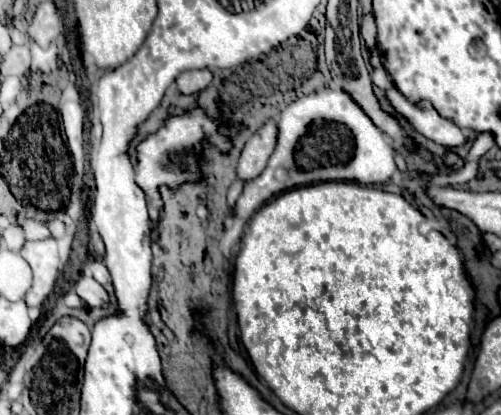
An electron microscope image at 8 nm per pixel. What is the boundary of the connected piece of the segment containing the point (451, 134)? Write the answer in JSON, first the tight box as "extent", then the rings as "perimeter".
{"extent":[385,88,467,148],"perimeter":[[[387,88],[385,96],[393,106],[395,114],[403,116],[425,138],[443,144],[447,148],[461,146],[467,140],[465,132],[459,126],[455,126],[451,120],[441,118],[427,100],[409,102],[397,88]]]}

